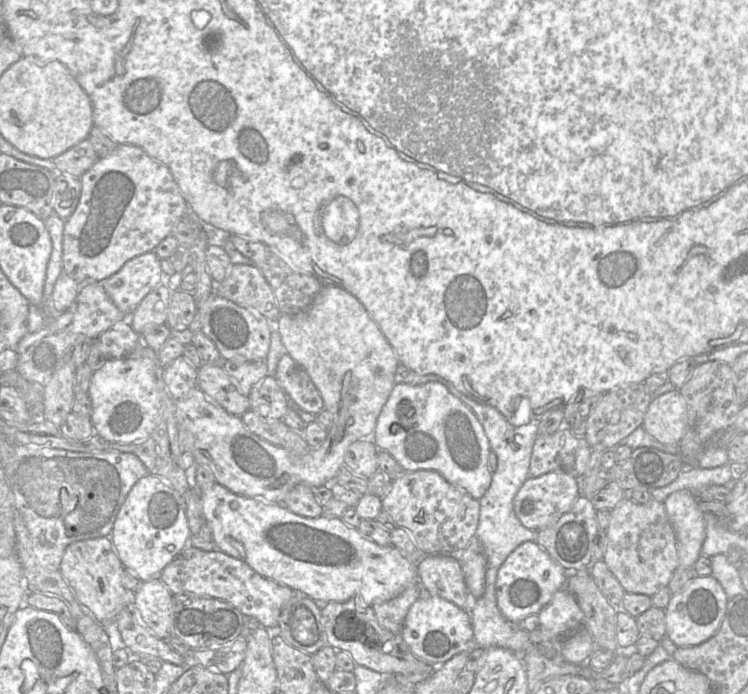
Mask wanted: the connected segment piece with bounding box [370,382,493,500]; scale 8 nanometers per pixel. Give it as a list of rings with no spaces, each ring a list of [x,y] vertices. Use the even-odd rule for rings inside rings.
[[[438,382],[395,384],[370,438],[380,450],[392,455],[404,471],[436,471],[449,483],[464,488],[477,500],[491,484],[493,474],[488,469],[491,448],[483,426],[467,405]],[[404,399],[411,402],[415,411],[410,418],[401,417],[397,413],[397,406]],[[395,424],[399,425],[399,431],[392,431]]]

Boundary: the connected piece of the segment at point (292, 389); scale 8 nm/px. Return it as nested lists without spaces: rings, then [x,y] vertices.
[[[288,353],[281,357],[275,379],[288,399],[306,412],[318,415],[324,409],[324,401],[304,367]]]

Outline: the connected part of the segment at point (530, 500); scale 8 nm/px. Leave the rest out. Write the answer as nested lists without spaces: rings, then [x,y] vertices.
[[[549,472],[539,477],[529,477],[513,499],[514,512],[524,527],[539,531],[568,512],[579,495],[579,479],[567,473]]]

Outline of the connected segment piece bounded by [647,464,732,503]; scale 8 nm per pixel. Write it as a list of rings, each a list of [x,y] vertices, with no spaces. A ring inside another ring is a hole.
[[[728,464],[715,468],[685,467],[670,484],[647,490],[654,500],[661,503],[665,502],[671,493],[679,490],[687,490],[696,499],[700,499],[702,487],[724,485],[731,479],[732,474]]]

